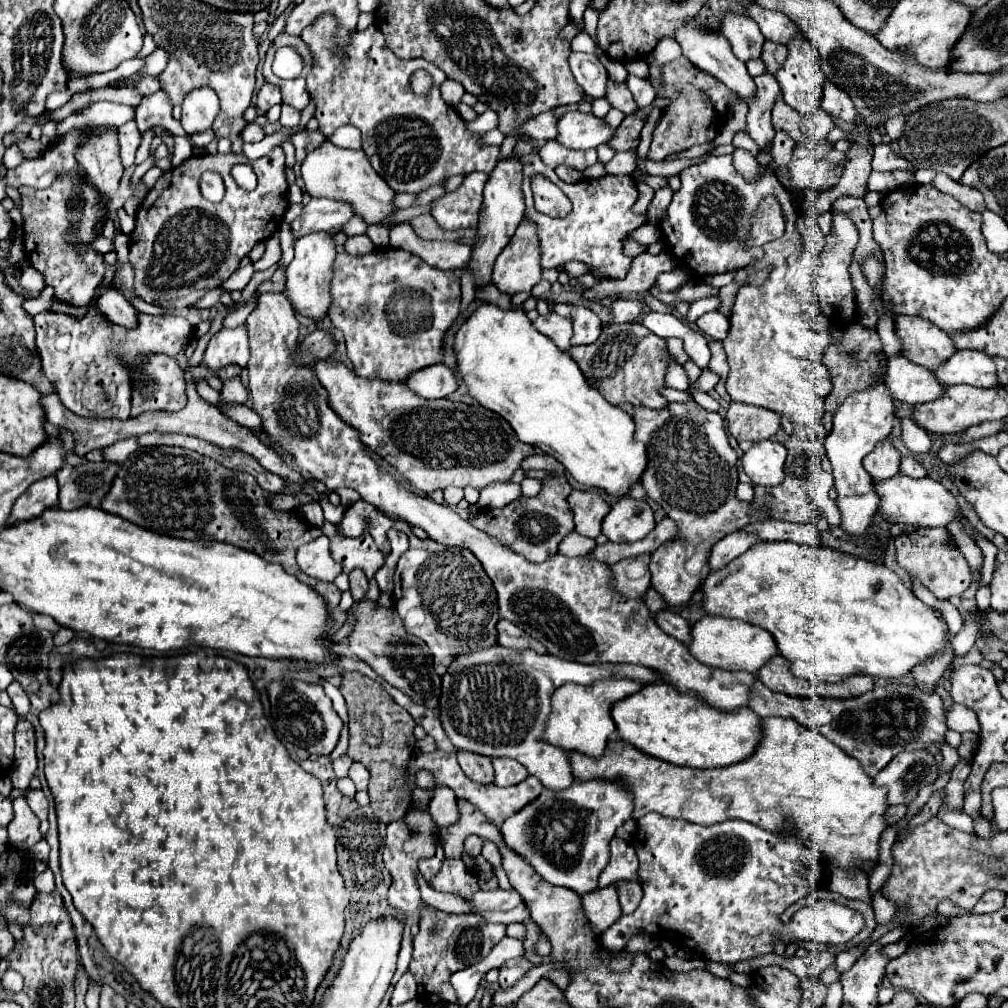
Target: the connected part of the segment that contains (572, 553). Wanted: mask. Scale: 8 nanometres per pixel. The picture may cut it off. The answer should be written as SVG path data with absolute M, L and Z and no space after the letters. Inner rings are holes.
M570 533L568 537L564 537L564 541L560 543L558 553L566 555L566 557L580 557L580 555L588 555L592 553L592 549L596 547L594 539L582 537L578 533Z

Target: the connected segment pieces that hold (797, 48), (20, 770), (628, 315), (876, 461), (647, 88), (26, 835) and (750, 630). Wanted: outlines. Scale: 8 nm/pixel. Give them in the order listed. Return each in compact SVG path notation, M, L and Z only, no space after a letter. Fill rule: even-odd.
M798 31L796 37L788 43L788 57L786 57L786 63L782 65L782 69L776 73L776 81L782 89L784 101L792 109L796 109L800 115L810 115L820 109L822 87L824 87L826 79L818 69L818 53L812 47L812 43L806 39L806 35L802 35L802 31Z
M20 719L16 725L16 751L14 751L14 773L10 773L12 785L20 791L28 789L30 779L36 773L36 737L34 727Z
M622 297L612 303L610 319L612 319L612 323L632 323L642 315L642 311L644 311L644 303L640 299Z
M882 441L872 449L870 455L864 457L864 469L872 475L874 481L884 481L890 479L898 473L900 467L900 451L890 443Z
M628 75L626 83L628 83L628 89L630 89L630 93L634 95L634 99L638 101L640 107L648 107L654 101L654 91L652 91L652 85L650 85L648 79Z
M14 801L14 821L8 825L8 839L14 849L28 851L42 839L38 823L38 817L30 811L26 801Z
M704 615L692 627L692 641L688 649L704 665L728 671L748 671L752 675L756 675L760 667L764 667L764 663L778 655L778 649L774 647L774 637L766 629L760 629L758 625L740 619L724 619L716 615Z

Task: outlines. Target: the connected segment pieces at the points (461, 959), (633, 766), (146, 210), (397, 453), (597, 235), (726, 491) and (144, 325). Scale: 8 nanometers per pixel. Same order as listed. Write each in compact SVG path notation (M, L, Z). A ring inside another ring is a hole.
M428 907L420 913L420 933L412 943L410 971L428 993L438 995L446 1003L456 1003L456 993L448 981L450 975L484 959L504 935L506 925L486 923L480 915L450 915ZM432 929L436 929L436 933L432 933Z
M766 717L762 719L762 735L764 739L760 741L756 753L752 757L748 757L746 761L742 763L736 763L736 765L730 765L730 767L722 767L722 769L692 769L692 767L678 767L678 765L672 765L672 763L666 763L662 759L656 759L652 755L646 755L638 749L634 749L630 743L624 743L622 739L614 739L608 743L606 747L606 753L604 757L600 759L592 759L592 757L586 757L586 755L580 755L580 753L570 753L570 763L572 763L572 771L574 771L574 777L580 779L580 781L590 781L590 779L624 779L632 785L632 793L634 793L634 813L632 817L638 821L640 817L644 817L646 813L654 811L658 815L664 815L664 817L674 817L674 819L684 819L684 821L690 821L690 823L698 823L698 825L714 825L714 823L720 823L724 819L744 819L744 821L750 821L770 833L776 833L776 835L784 835L784 833L790 833L794 835L798 841L802 841L806 847L812 847L814 851L818 851L820 857L832 861L836 867L842 867L846 869L848 873L856 873L856 871L864 871L868 873L870 869L870 863L876 865L878 859L880 859L880 835L882 831L886 829L886 809L888 809L888 801L886 801L886 793L888 789L884 787L876 787L872 777L868 777L860 765L860 761L852 759L850 755L846 755L844 751L840 751L830 739L826 739L824 735L816 733L814 729L808 729L792 719L784 719L784 717Z
M274 147L268 155L250 161L244 155L198 155L190 157L182 165L174 167L172 171L164 173L158 183L150 189L146 199L142 201L138 213L136 213L136 229L130 235L130 265L134 269L134 293L144 299L146 303L158 305L162 309L182 309L188 307L188 303L194 303L200 299L206 291L220 287L222 281L226 281L240 265L242 257L246 257L252 247L258 241L264 241L272 237L272 233L278 229L286 209L288 209L288 187L286 187L286 175L284 175L284 151L282 147ZM238 163L246 163L254 169L258 175L258 187L254 191L244 191L236 185L236 181L230 175L230 169ZM204 171L218 171L224 177L226 183L226 195L222 203L210 203L200 195L200 175Z
M318 359L314 373L328 391L332 411L360 433L370 451L394 465L422 493L450 485L462 489L470 485L482 491L490 483L508 481L522 459L534 455L534 447L518 441L506 419L482 405L454 403L450 399L428 403L402 383L358 377L346 365L330 359Z
M538 153L520 155L518 159L522 163L522 173L524 173L524 179L522 179L522 193L524 193L524 201L526 201L524 219L528 219L536 225L536 235L538 235L540 249L542 249L542 253L540 253L542 269L552 269L552 267L558 267L558 263L574 259L574 261L588 265L590 273L598 281L624 279L632 265L632 257L624 255L622 241L628 239L634 229L638 229L640 225L646 223L646 215L638 215L632 211L632 207L640 195L636 189L636 181L628 175L606 175L606 177L620 177L620 197L618 197L614 193L616 189L608 189L608 193L606 193L604 185L600 185L600 179L586 179L586 181L572 183L572 185L560 181L558 175L554 173L554 169L540 161ZM536 173L546 175L554 185L558 185L568 195L568 199L572 201L572 213L568 217L552 219L534 209L534 201L528 199L528 191L530 191L530 177Z
M688 401L668 403L658 411L634 407L634 421L634 437L646 443L648 449L648 469L642 475L642 485L648 491L648 497L656 501L680 529L680 539L674 539L652 553L652 587L668 605L684 605L708 575L706 559L712 545L748 523L768 519L768 515L764 511L754 511L752 503L742 503L734 495L738 485L738 455L728 443L724 419L718 413L704 411L694 401Z
M94 307L88 309L84 319L74 319L60 313L38 313L34 317L36 325L36 345L42 359L44 375L52 381L56 387L56 393L60 395L66 409L70 409L74 415L80 417L98 417L92 415L92 411L84 409L80 405L80 391L84 381L94 373L106 373L112 375L116 381L118 393L112 409L104 417L114 419L128 419L130 417L130 369L142 364L142 357L148 354L170 355L176 357L176 353L192 339L194 327L190 325L188 335L188 321L184 317L162 317L162 315L142 315L138 317L138 327L128 331L109 321L106 317L100 317Z

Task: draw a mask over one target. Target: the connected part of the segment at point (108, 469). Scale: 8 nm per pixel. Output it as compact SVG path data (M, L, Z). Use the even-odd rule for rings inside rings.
M92 463L82 465L62 465L56 471L58 481L58 507L64 511L78 509L80 505L98 507L100 499L110 491L110 483L120 469L118 463Z

